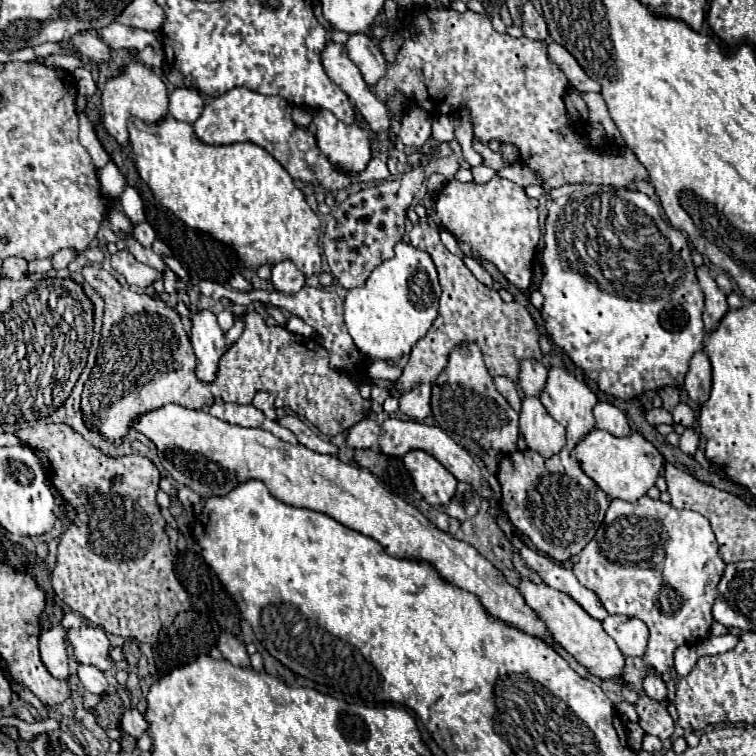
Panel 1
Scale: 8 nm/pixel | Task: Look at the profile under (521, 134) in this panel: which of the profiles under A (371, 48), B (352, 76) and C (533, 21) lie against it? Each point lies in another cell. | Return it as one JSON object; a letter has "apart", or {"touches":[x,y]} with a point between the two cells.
{"A":{"touches":[383,75]},"B":{"touches":[376,95]},"C":{"touches":[534,38]}}

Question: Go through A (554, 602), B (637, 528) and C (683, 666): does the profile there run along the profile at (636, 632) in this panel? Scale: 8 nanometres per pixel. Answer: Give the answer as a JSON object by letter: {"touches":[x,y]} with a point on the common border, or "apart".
{"A":{"touches":[613,639]},"B":{"touches":[641,620]},"C":"apart"}

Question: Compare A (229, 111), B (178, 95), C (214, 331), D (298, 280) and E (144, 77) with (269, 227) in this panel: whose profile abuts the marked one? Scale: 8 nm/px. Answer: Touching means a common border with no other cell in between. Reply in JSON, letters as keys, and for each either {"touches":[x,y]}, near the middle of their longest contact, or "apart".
{"A":{"touches":[245,141]},"B":{"touches":[179,120]},"C":"apart","D":{"touches":[295,265]},"E":{"touches":[143,122]}}

